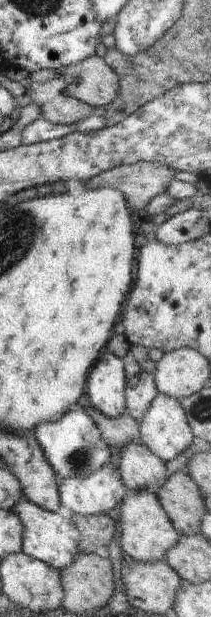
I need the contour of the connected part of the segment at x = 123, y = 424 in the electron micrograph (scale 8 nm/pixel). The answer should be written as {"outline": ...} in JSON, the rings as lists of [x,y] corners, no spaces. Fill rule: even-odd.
{"outline":[[[93,406],[88,408],[86,412],[97,423],[97,427],[101,431],[101,437],[105,439],[107,445],[123,449],[129,443],[141,443],[139,422],[129,414],[123,413],[119,417],[115,417],[115,419],[111,419],[110,417],[105,417],[103,413],[99,413]]]}

